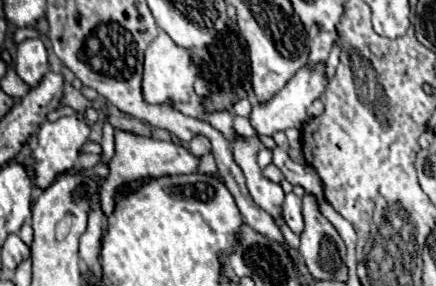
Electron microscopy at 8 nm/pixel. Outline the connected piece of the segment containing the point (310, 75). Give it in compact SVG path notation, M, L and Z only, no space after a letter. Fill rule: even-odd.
M318 65L316 69L302 67L270 101L266 101L266 103L254 101L252 103L252 111L248 115L250 125L256 129L258 135L274 135L274 133L286 131L290 127L300 129L308 121L306 109L312 105L314 99L318 99L322 95L322 91L326 89L326 83L328 81L324 77L324 65Z

